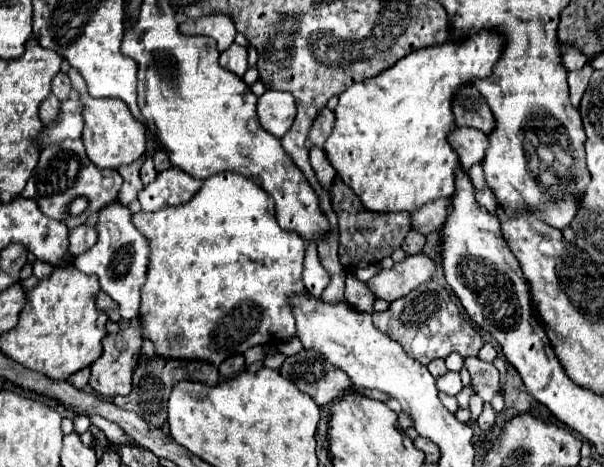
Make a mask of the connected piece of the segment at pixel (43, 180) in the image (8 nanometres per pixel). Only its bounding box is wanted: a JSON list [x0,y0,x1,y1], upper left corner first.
[21,140,121,228]

